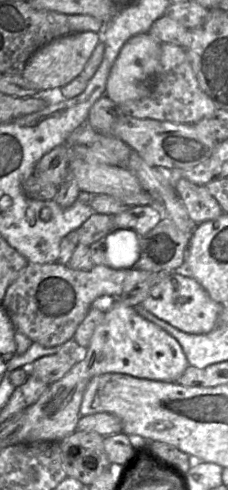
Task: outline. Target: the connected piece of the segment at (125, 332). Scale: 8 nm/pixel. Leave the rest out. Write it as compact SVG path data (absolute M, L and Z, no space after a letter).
M115 299L110 309L105 312L103 322L95 329L85 358L76 363L64 377L51 384L40 398L25 410L24 422L17 429L17 443L60 442L76 431L85 389L95 376L106 373L123 373L143 379L177 382L189 365L181 345L173 336L139 315L134 307Z

